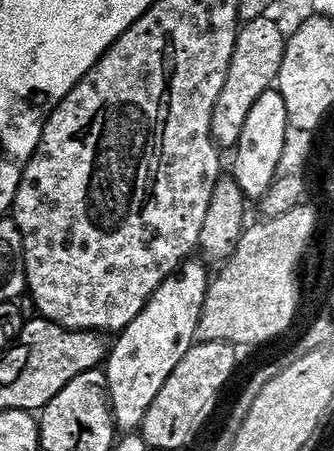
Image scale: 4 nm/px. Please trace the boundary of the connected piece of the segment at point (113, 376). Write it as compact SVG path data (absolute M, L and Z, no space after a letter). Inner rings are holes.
M185 264L182 271L173 272L164 280L138 319L115 338L116 346L111 346L107 354L108 400L117 430L136 431L143 426L150 403L158 399L158 391L170 379L174 367L192 350L210 284L209 270L203 264L192 264Z

